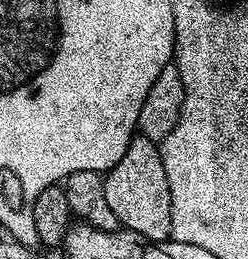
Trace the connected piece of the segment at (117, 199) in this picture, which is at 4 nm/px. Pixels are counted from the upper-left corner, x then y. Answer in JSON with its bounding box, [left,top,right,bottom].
[103,135,171,242]

